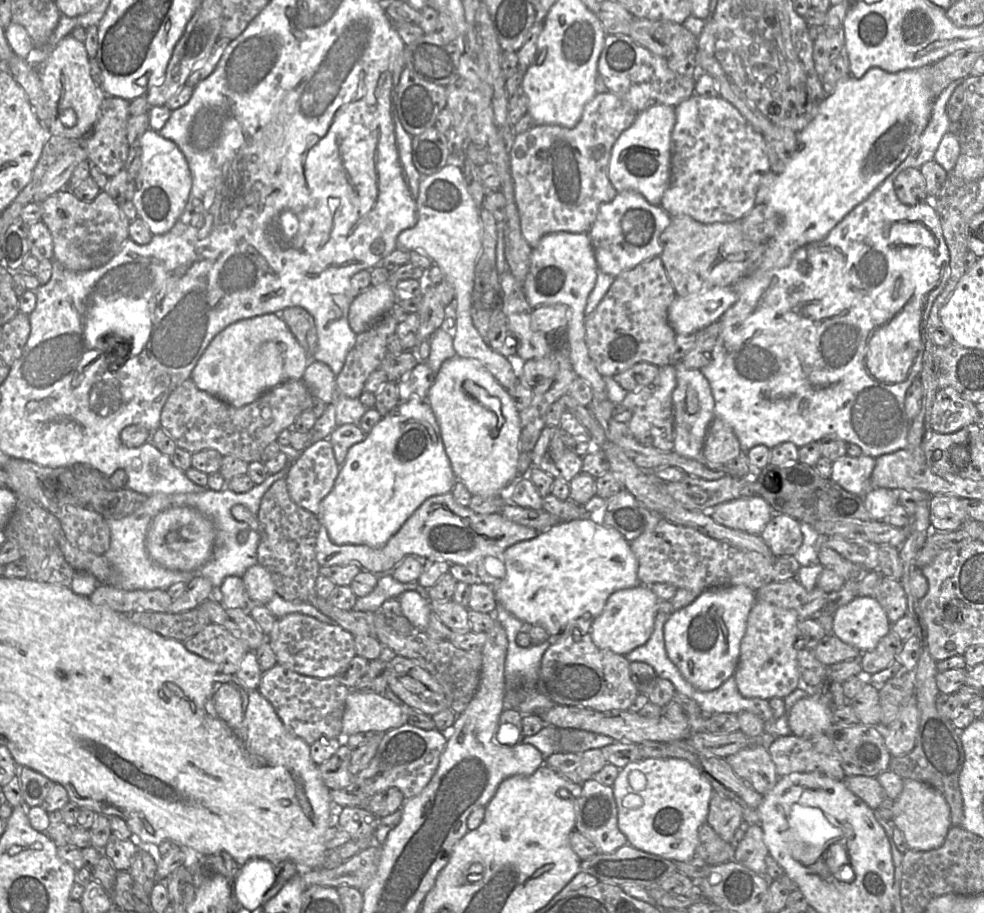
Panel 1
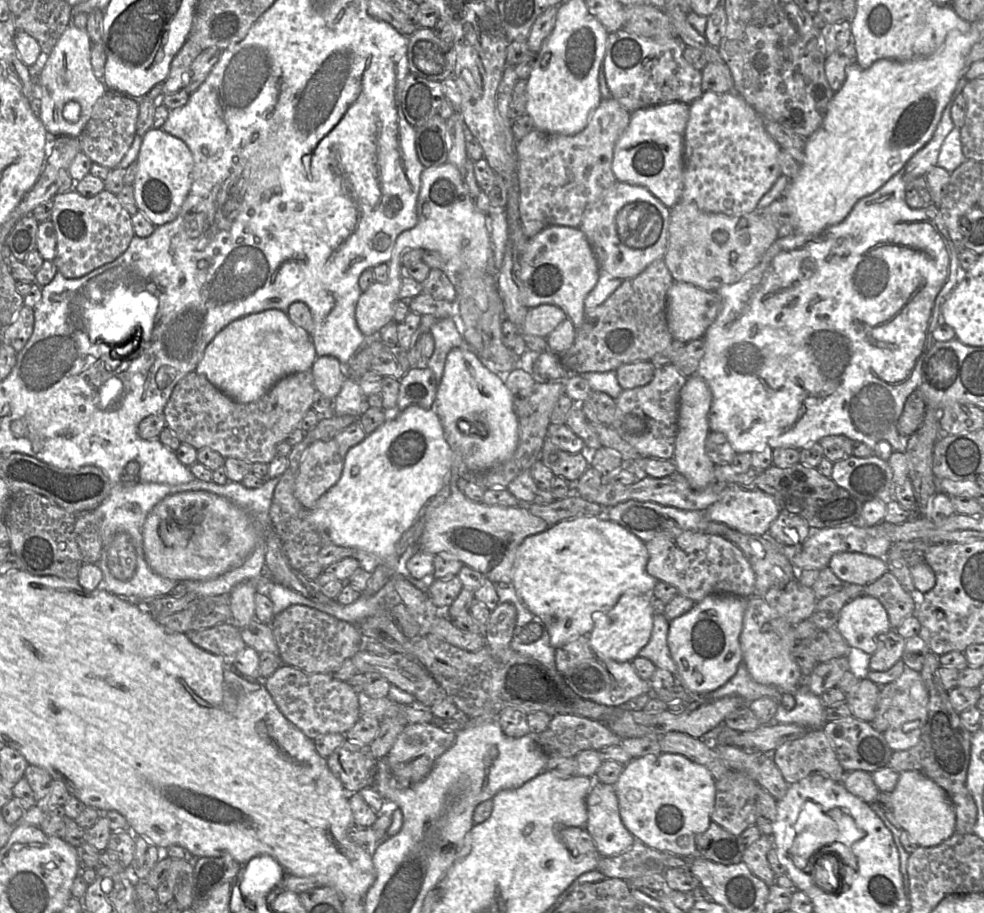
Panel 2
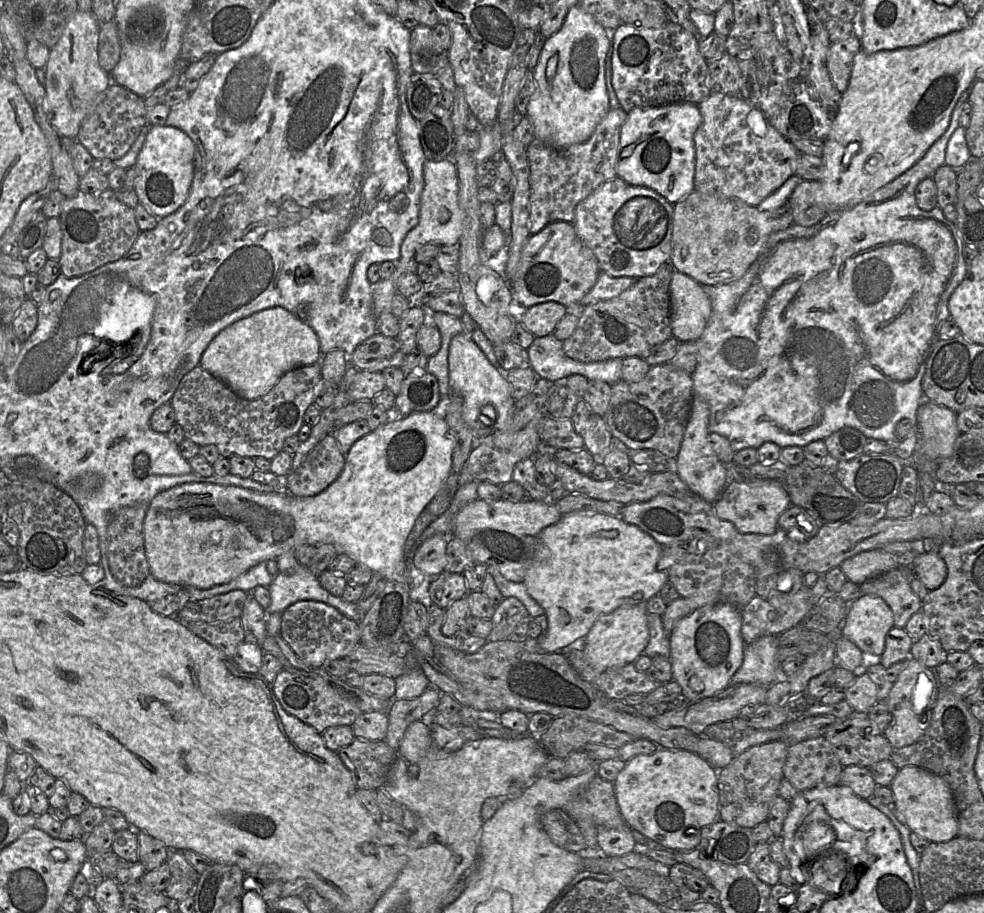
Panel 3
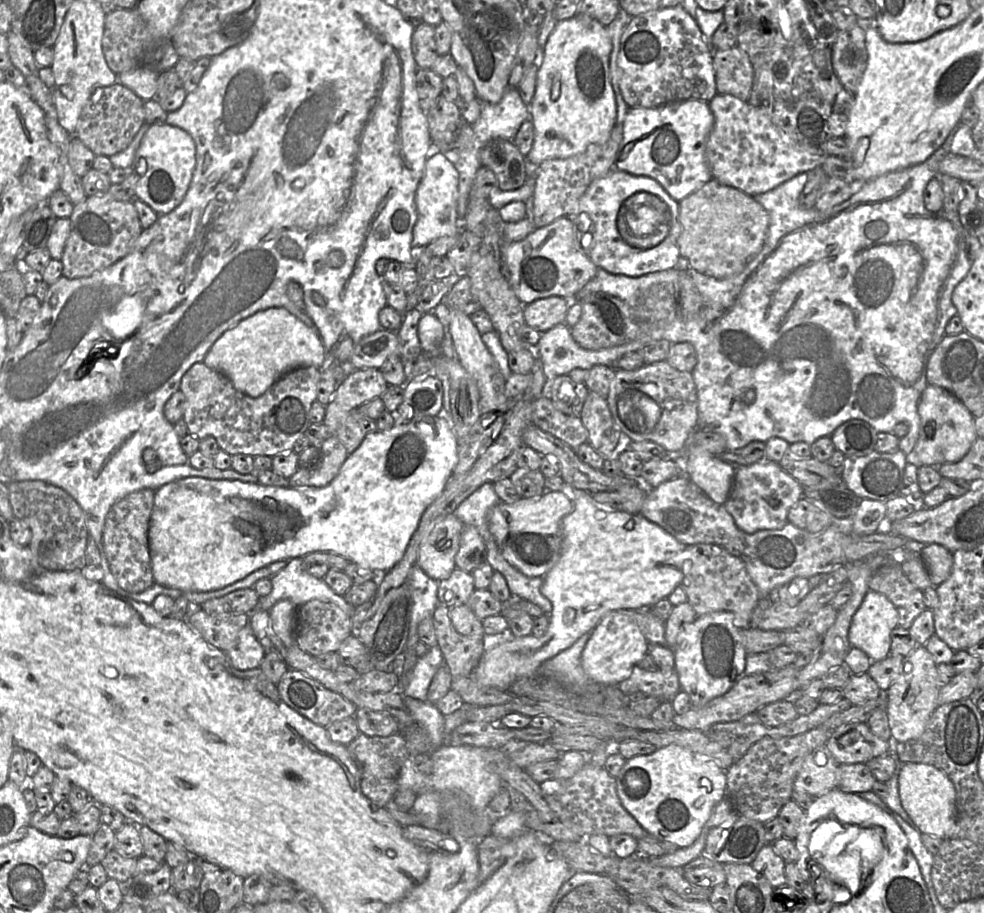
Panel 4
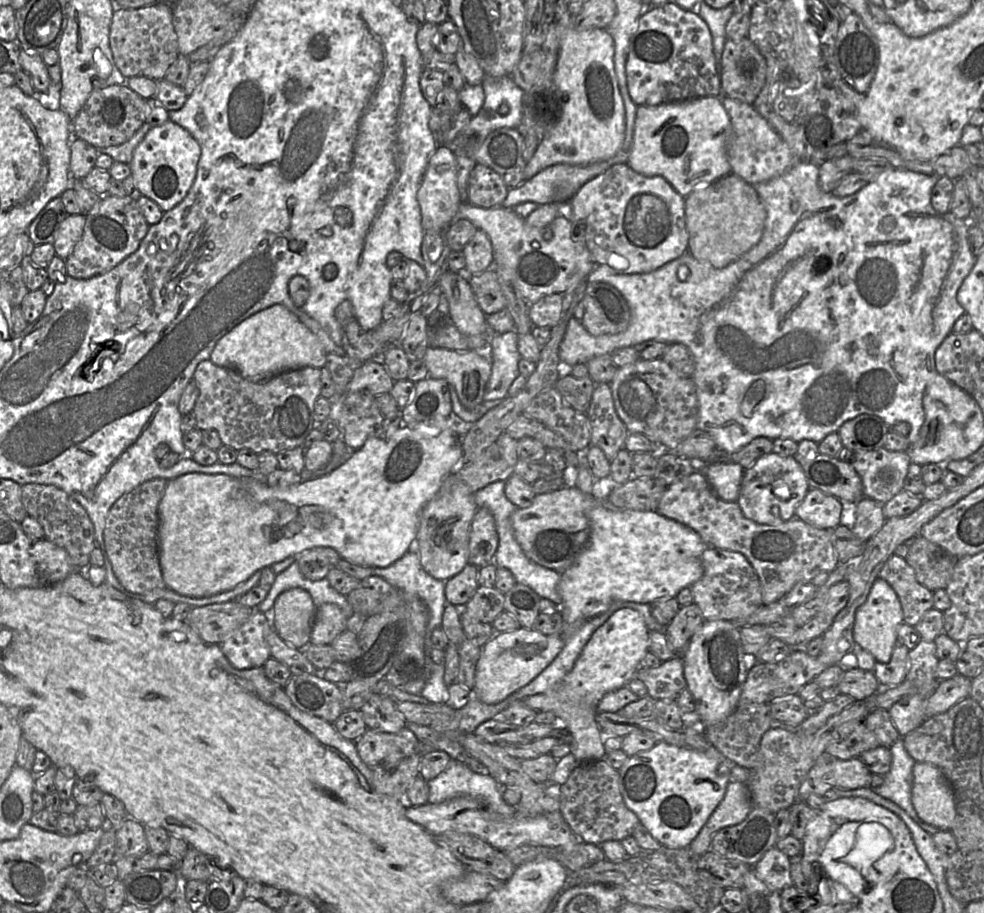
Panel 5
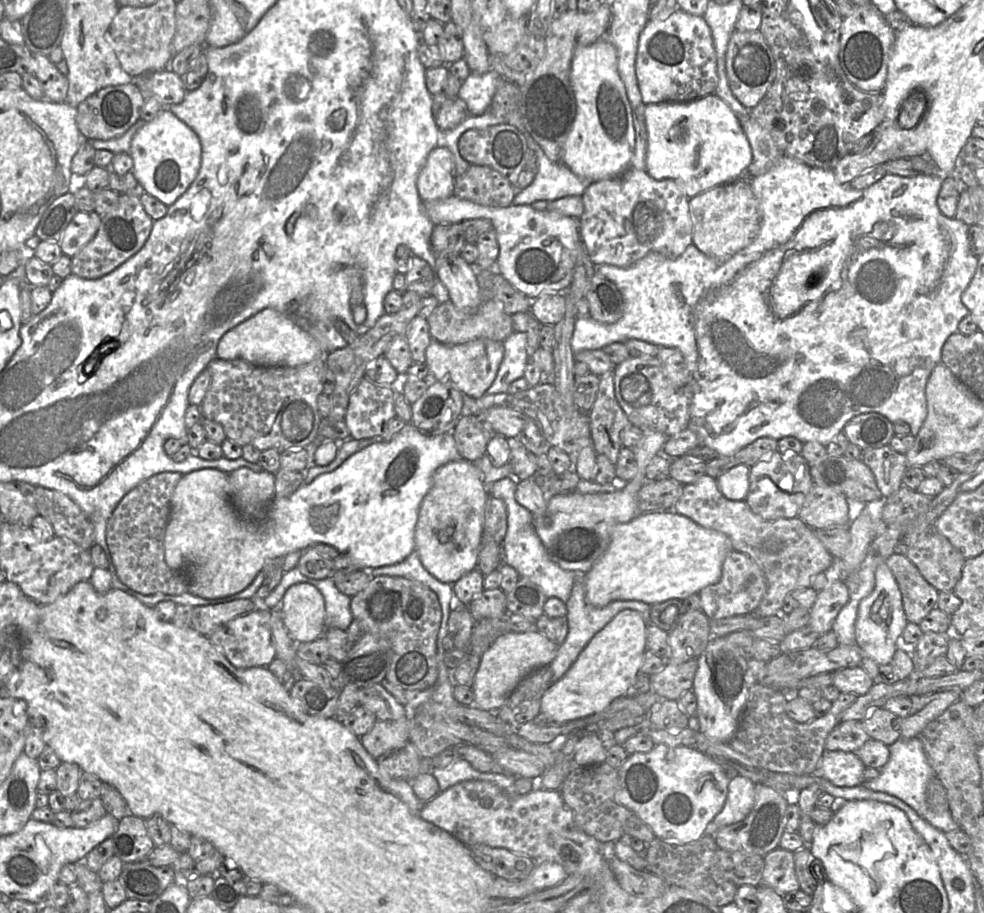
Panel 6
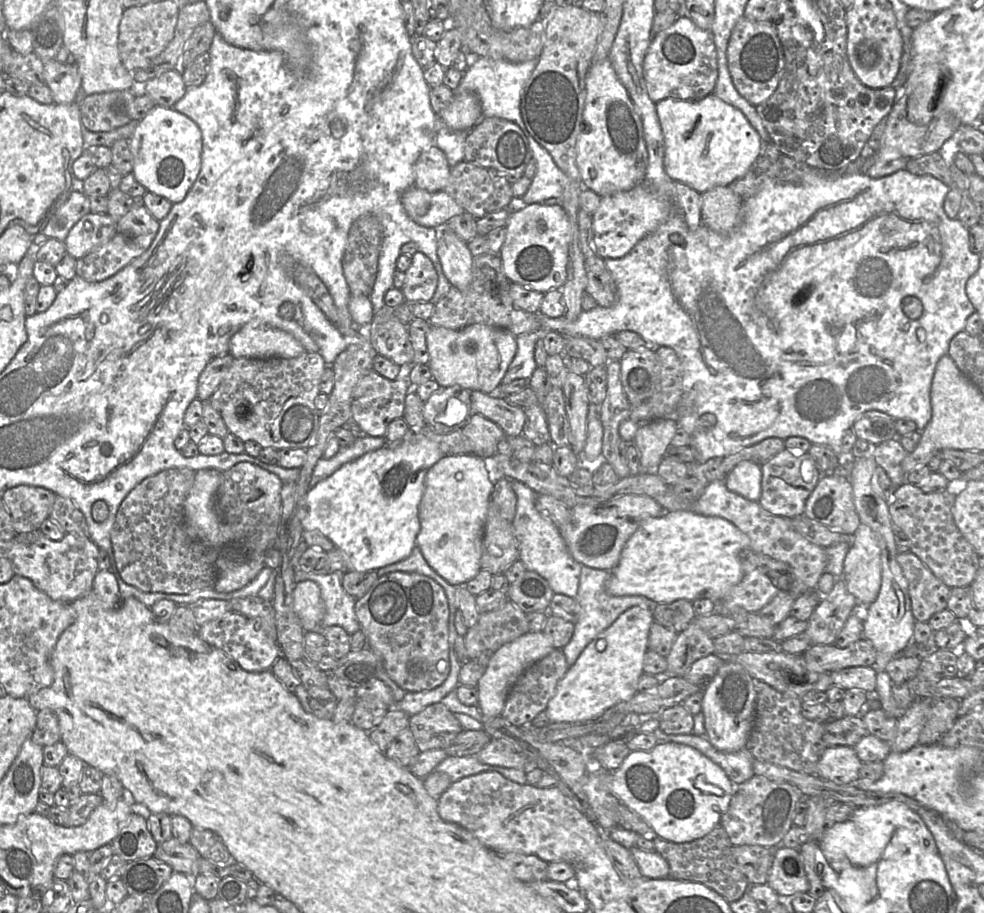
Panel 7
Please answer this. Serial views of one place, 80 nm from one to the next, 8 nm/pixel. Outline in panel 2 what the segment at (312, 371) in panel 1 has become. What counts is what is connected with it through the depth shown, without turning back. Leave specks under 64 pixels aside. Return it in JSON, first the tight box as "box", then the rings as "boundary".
{"box":[311,356,345,400],"boundary":[[[333,356],[317,357],[311,369],[316,391],[334,400],[345,379],[344,367]]]}

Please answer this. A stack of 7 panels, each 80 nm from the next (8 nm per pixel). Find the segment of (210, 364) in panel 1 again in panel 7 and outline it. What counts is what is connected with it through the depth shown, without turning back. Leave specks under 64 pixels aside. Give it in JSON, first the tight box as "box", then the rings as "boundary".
{"box":[229,324,305,358],"boundary":[[[246,324],[230,339],[229,355],[234,358],[295,358],[305,352],[289,333],[265,325]]]}

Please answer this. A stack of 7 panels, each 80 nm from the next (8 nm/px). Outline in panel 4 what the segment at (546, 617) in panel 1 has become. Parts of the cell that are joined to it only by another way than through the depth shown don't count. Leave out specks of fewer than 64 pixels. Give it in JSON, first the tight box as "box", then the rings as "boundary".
{"box":[473,491,685,691],"boundary":[[[570,491],[573,497],[574,507],[570,514],[568,514],[562,520],[562,533],[563,533],[563,545],[561,550],[561,556],[556,565],[544,576],[543,584],[541,587],[541,593],[551,602],[551,622],[548,629],[542,637],[535,637],[532,634],[523,637],[513,637],[510,640],[499,643],[491,648],[487,649],[475,671],[473,672],[473,678],[475,682],[482,687],[495,688],[501,691],[507,691],[509,687],[517,681],[519,678],[528,676],[536,671],[544,662],[553,658],[561,651],[572,646],[582,635],[585,633],[592,632],[597,626],[599,621],[606,616],[608,613],[613,611],[626,609],[626,610],[637,610],[637,609],[649,609],[652,605],[663,598],[667,598],[676,587],[680,586],[683,581],[683,573],[680,569],[671,566],[666,563],[667,560],[672,558],[675,554],[680,552],[685,545],[680,543],[676,538],[667,533],[661,527],[655,523],[649,521],[640,513],[627,513],[623,511],[617,511],[613,509],[606,509],[606,507],[599,506],[593,499],[592,495],[587,491]]]}

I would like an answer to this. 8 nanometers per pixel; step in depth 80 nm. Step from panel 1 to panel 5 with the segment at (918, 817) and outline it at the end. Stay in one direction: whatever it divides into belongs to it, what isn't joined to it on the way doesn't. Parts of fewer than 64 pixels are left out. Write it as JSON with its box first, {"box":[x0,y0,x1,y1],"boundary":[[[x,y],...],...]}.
{"box":[911,762,955,831],"boundary":[[[916,762],[913,766],[911,800],[918,817],[940,830],[949,831],[955,819],[954,791],[935,766]]]}

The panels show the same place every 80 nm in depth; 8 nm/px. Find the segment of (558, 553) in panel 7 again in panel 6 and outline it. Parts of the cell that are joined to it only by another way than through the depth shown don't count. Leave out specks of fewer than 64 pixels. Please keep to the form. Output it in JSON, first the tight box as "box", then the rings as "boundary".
{"box":[487,477,576,603],"boundary":[[[506,477],[487,487],[487,495],[503,500],[507,509],[507,531],[502,543],[503,564],[513,567],[520,577],[526,577],[537,584],[547,598],[556,597],[567,603],[572,593],[576,573],[560,568],[548,556],[535,531],[534,515],[515,499],[517,483],[517,480]]]}

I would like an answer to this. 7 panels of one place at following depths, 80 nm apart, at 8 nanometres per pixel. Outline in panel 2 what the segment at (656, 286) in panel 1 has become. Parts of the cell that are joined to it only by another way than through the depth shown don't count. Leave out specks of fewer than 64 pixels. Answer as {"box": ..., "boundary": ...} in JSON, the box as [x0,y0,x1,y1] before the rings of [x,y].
{"box":[559,259,673,374],"boundary":[[[658,259],[637,276],[623,280],[602,304],[593,309],[585,308],[583,322],[576,329],[572,346],[559,354],[562,364],[574,374],[616,371],[623,364],[649,361],[655,354],[666,349],[673,339],[666,319],[667,293],[673,281],[664,260]]]}

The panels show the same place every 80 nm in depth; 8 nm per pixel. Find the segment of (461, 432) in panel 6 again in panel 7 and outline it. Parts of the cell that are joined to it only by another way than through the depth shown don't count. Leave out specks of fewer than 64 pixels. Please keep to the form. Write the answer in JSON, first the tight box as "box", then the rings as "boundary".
{"box":[461,413,507,458],"boundary":[[[475,413],[469,417],[461,431],[471,444],[470,454],[481,458],[493,456],[498,444],[507,438],[496,423]]]}

